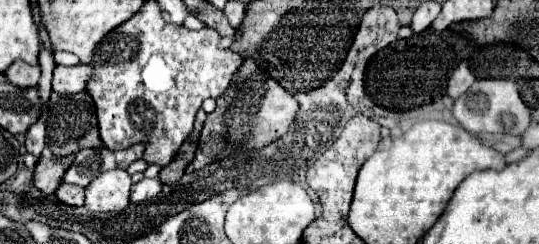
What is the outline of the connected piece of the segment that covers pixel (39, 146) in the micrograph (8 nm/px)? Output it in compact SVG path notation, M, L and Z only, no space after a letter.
M40 117L30 129L28 129L28 133L26 133L26 149L28 149L28 153L32 153L36 159L40 157L40 153L42 153L42 149L46 147L46 143L44 143L44 119Z

